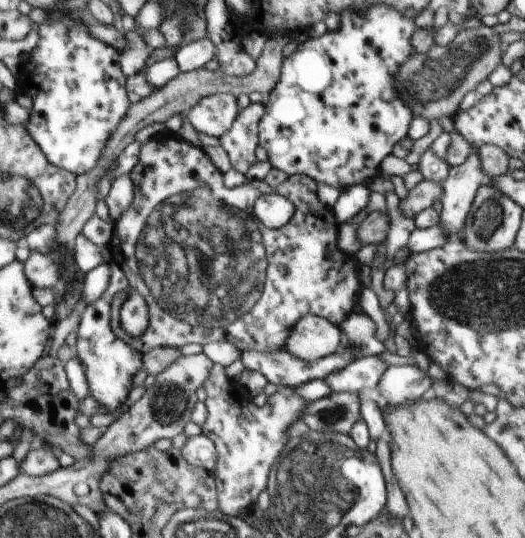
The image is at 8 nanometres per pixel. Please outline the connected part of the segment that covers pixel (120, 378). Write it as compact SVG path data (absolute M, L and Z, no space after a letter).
M113 263L111 269L113 273L108 288L96 302L89 304L82 314L80 324L76 329L78 341L73 348L76 356L85 366L91 395L101 406L105 406L106 413L116 412L122 408L122 402L126 400L130 392L130 380L133 380L138 368L143 366L140 364L140 354L136 354L136 350L129 344L122 342L111 326L113 298L123 295L129 285L120 265Z

